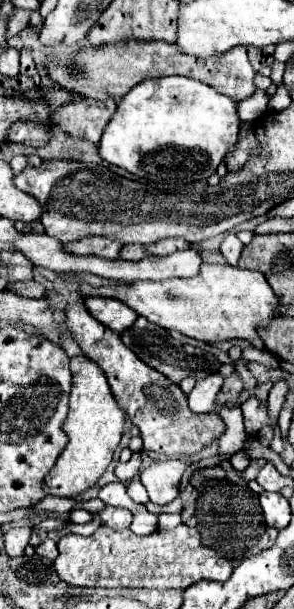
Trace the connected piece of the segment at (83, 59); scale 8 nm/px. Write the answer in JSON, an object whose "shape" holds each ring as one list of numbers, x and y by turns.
{"shape":[[120,41,104,47,94,47,86,51,78,51,76,55,80,69,78,73,72,73,64,65,48,65,48,75,64,89,82,93,92,99,116,99,116,103,140,81,150,79,150,77,166,77,166,75,184,75,190,79,198,79,220,93,228,95,234,101,242,101,250,97,256,87,254,87,254,67,250,65,246,57,246,47,232,47,226,53,212,55,208,59,186,55,178,51,178,47,164,43,164,41]]}

